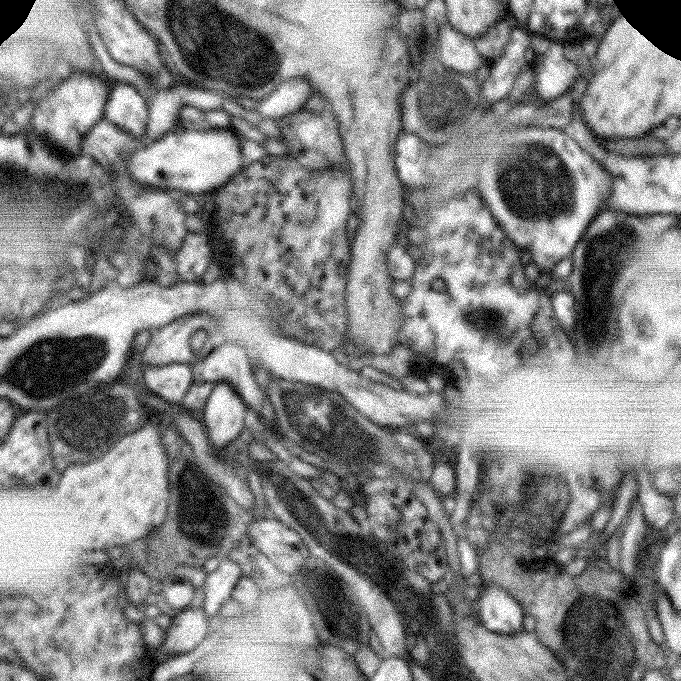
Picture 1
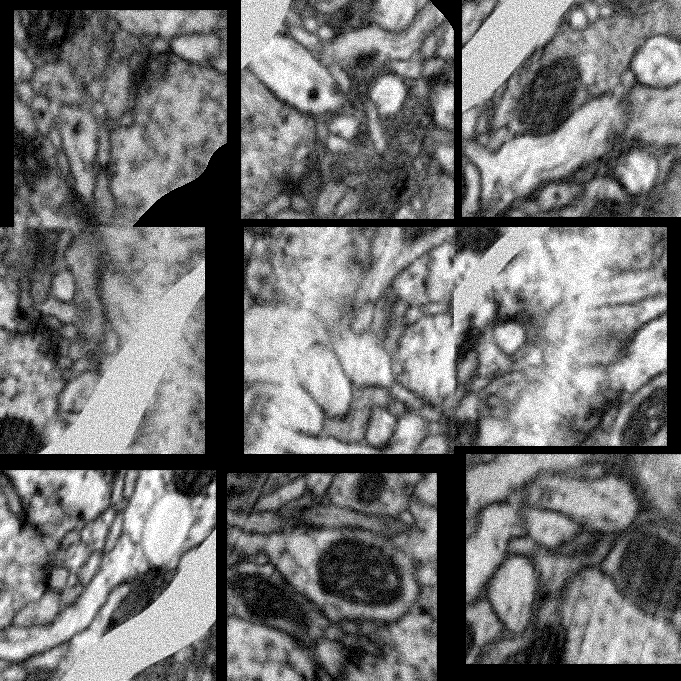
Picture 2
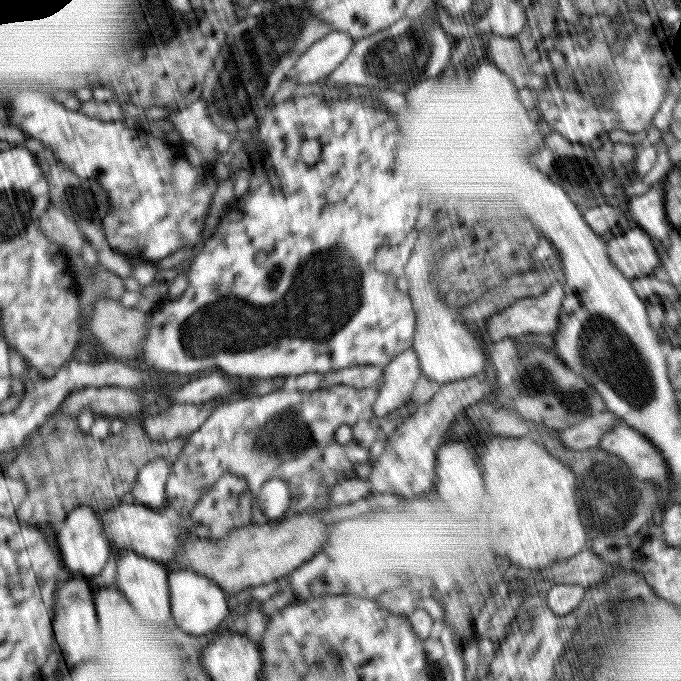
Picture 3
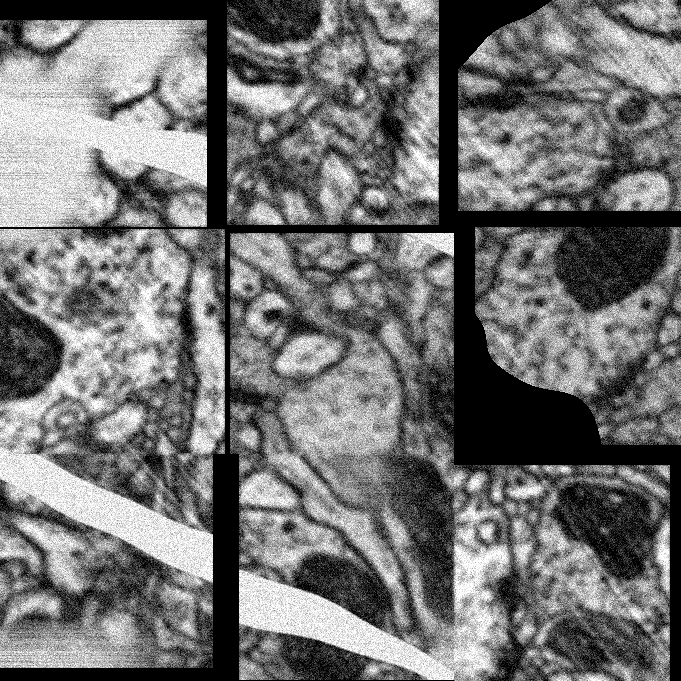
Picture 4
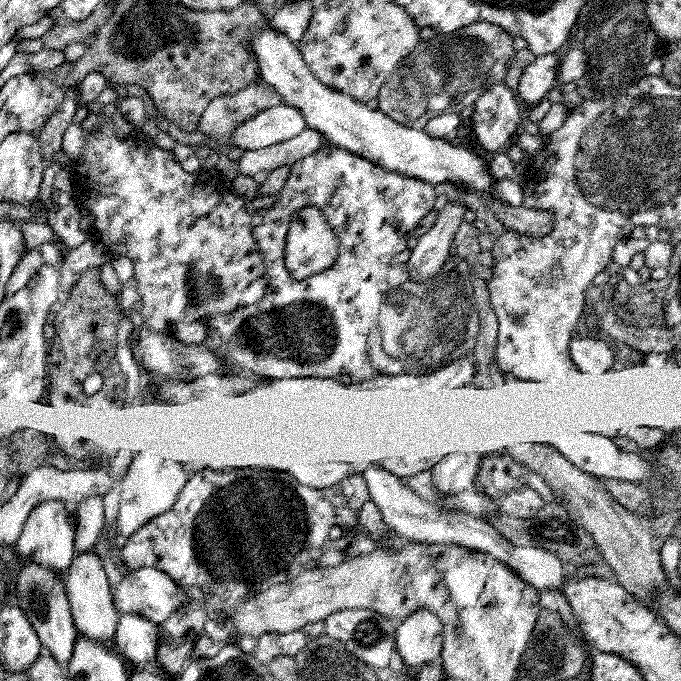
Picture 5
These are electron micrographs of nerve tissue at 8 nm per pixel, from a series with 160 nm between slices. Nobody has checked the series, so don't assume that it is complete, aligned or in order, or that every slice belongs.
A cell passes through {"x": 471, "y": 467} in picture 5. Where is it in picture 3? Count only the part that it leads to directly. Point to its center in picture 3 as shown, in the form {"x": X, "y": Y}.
{"x": 535, "y": 314}

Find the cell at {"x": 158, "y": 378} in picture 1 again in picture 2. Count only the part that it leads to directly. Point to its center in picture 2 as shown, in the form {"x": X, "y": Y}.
{"x": 550, "y": 527}

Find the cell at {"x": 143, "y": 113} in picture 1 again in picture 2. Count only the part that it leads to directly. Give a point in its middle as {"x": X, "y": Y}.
{"x": 388, "y": 93}

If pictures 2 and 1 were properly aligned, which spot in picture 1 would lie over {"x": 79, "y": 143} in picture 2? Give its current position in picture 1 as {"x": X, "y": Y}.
{"x": 177, "y": 637}

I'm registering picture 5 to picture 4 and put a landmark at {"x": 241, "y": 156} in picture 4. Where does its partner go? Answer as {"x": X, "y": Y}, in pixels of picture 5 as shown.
{"x": 51, "y": 459}

